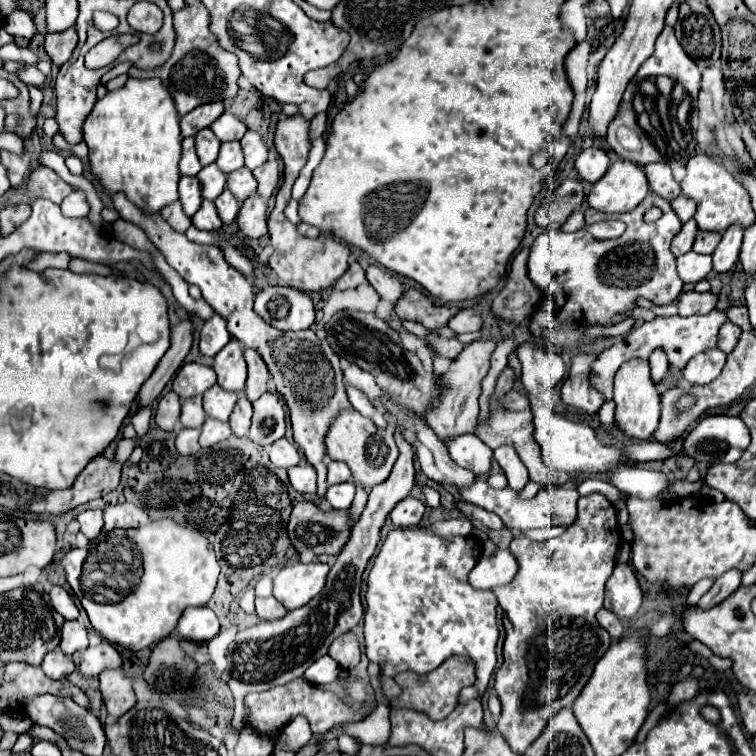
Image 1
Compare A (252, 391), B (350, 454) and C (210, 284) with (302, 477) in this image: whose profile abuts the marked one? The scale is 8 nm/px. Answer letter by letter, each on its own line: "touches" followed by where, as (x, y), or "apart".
A: apart
B: apart
C: touches (315, 472)

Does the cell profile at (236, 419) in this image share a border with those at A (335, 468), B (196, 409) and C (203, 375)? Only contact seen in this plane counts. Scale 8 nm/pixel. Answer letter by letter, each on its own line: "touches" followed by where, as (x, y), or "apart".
A: apart
B: apart
C: apart

